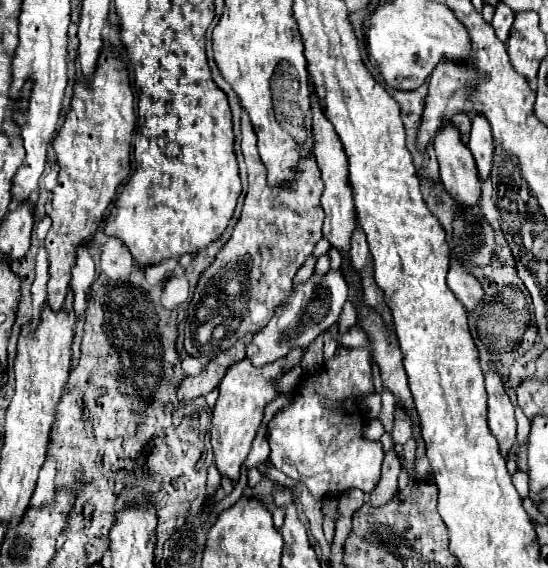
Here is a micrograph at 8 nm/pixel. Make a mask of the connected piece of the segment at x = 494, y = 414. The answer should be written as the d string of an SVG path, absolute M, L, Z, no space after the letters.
M496 368L486 372L486 392L488 392L488 426L500 444L500 452L506 456L516 440L516 416L514 404L510 402L504 382Z

